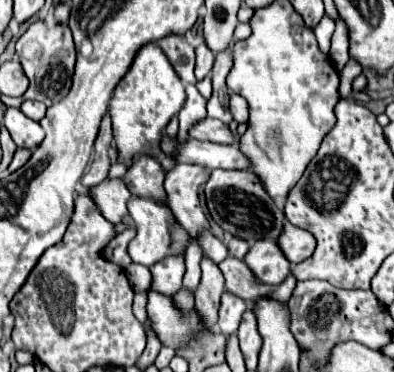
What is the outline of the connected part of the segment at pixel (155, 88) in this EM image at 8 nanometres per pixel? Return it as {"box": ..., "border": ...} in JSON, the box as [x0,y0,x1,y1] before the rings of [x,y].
{"box":[108,43,184,167],"border":[[[148,43],[146,47],[142,47],[128,75],[124,75],[124,79],[116,85],[108,107],[112,119],[114,145],[118,151],[116,163],[130,167],[140,155],[150,155],[158,159],[162,153],[160,139],[164,135],[164,129],[170,119],[180,111],[184,99],[184,85],[180,83],[180,79],[176,79],[176,73],[172,71],[168,59],[164,59],[160,47],[156,43]]]}

